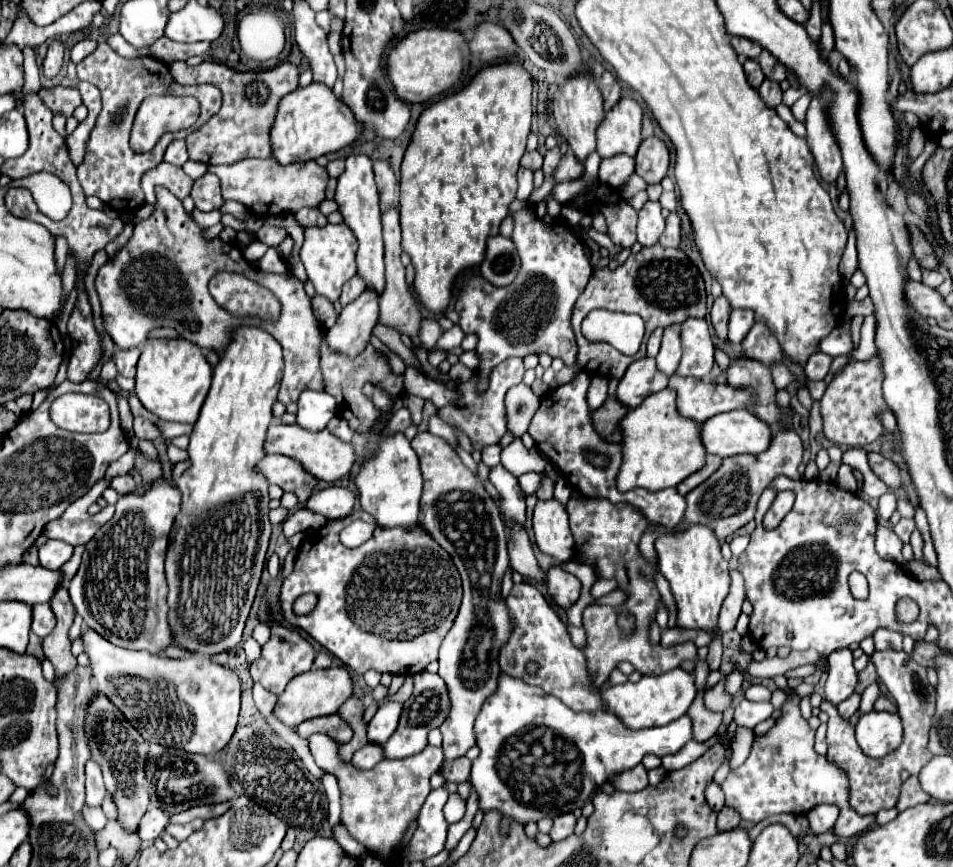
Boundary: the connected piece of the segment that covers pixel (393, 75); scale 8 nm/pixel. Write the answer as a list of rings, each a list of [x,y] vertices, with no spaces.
[[[416,29],[410,31],[388,53],[386,71],[396,89],[396,95],[408,103],[424,103],[460,81],[468,57],[468,43],[458,31],[450,29]]]

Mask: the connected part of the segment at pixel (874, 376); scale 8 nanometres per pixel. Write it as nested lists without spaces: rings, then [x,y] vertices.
[[[874,355],[868,361],[850,361],[840,373],[836,373],[836,377],[830,381],[830,385],[826,387],[826,393],[820,399],[820,415],[824,421],[824,435],[832,443],[848,445],[848,447],[864,447],[882,435],[882,425],[876,419],[878,409],[888,409],[884,405],[884,399],[882,399],[882,389],[880,389],[882,379],[884,379],[884,375],[880,369],[880,357],[878,355]]]

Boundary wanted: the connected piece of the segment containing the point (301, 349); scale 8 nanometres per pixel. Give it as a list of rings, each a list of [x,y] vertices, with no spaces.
[[[266,275],[264,279],[260,279],[262,287],[268,287],[270,291],[276,291],[276,299],[280,301],[280,317],[274,323],[262,321],[258,319],[258,327],[262,327],[264,331],[268,331],[270,335],[276,337],[276,341],[282,345],[284,349],[284,377],[282,377],[282,385],[280,385],[280,393],[278,393],[278,401],[282,401],[284,405],[298,401],[300,393],[304,389],[312,389],[312,391],[322,391],[324,389],[324,377],[320,371],[320,341],[322,341],[322,327],[318,325],[312,307],[310,307],[310,297],[304,291],[304,285],[300,279],[296,279],[294,275]]]

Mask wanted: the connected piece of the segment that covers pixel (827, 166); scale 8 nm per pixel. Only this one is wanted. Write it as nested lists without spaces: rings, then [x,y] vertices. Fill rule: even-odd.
[[[822,93],[822,97],[816,97],[808,111],[806,111],[806,143],[810,153],[816,159],[820,177],[826,183],[836,183],[842,173],[842,157],[836,141],[832,139],[832,131],[828,129],[828,119],[822,113],[824,101],[830,97],[830,93]]]

